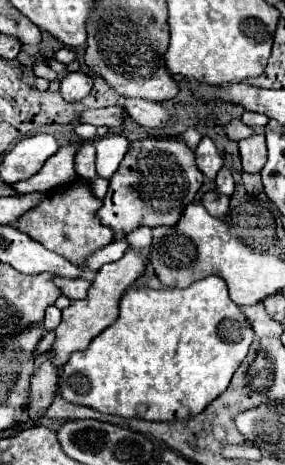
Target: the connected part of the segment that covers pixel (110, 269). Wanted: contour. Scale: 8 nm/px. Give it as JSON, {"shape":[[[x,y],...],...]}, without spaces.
{"shape":[[[127,251],[119,261],[113,261],[113,263],[107,263],[99,269],[91,289],[89,289],[89,295],[85,299],[79,299],[79,301],[73,301],[67,309],[63,309],[63,319],[59,323],[59,327],[55,329],[55,341],[53,341],[53,347],[47,351],[47,353],[53,353],[53,363],[61,369],[73,351],[79,351],[79,349],[87,349],[89,343],[103,331],[107,329],[109,325],[113,325],[119,317],[119,299],[121,295],[133,285],[133,281],[143,273],[143,267],[145,267],[145,255],[141,251]]]}

